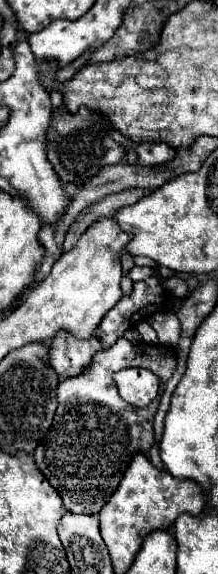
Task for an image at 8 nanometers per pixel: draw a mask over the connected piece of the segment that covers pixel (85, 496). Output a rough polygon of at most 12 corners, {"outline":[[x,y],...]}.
{"outline":[[121,337],[57,387],[35,463],[71,513],[95,515],[153,445],[159,397],[111,373],[169,381],[173,349]]}

